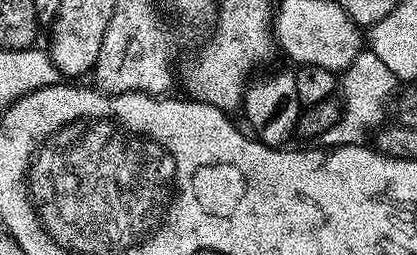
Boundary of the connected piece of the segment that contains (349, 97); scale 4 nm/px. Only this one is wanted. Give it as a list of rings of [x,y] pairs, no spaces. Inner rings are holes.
[[[369,48],[355,57],[349,67],[342,73],[339,86],[343,90],[343,115],[340,122],[329,128],[325,135],[317,139],[322,149],[334,149],[337,146],[362,145],[370,133],[378,129],[385,121],[385,108],[391,94],[399,86],[398,78]]]

